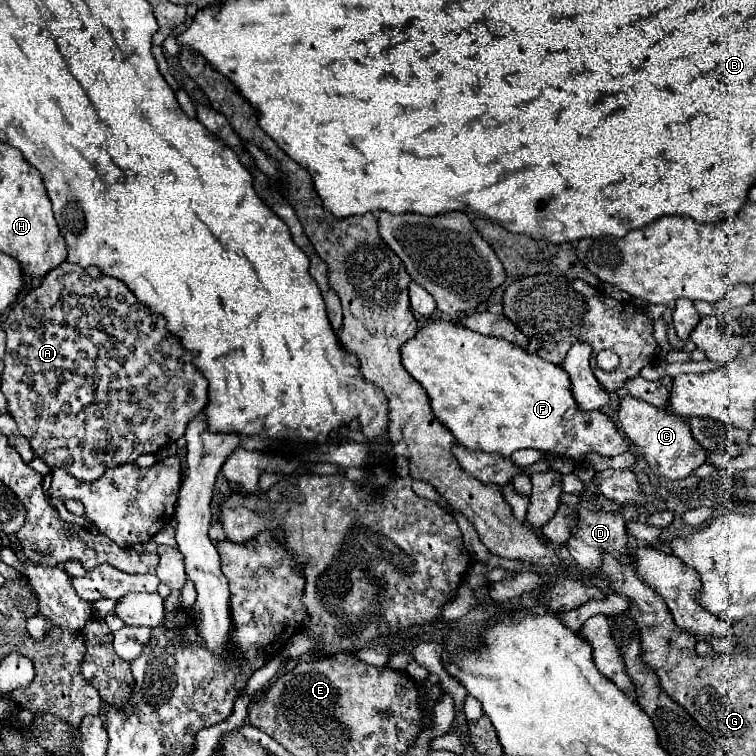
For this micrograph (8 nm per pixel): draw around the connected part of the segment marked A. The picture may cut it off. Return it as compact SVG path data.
M62 262L44 276L38 288L28 290L24 298L16 302L16 306L8 312L4 330L6 330L6 358L2 372L2 392L8 400L10 416L18 424L18 430L28 438L34 454L40 456L48 464L48 468L64 468L80 480L96 480L106 472L106 468L134 462L142 454L154 454L162 446L176 442L178 438L184 436L188 422L208 402L206 396L208 382L204 380L202 372L192 364L192 352L184 350L182 344L166 330L166 320L158 314L148 314L146 306L140 304L138 298L120 280L102 274L98 268L82 268L78 264Z

